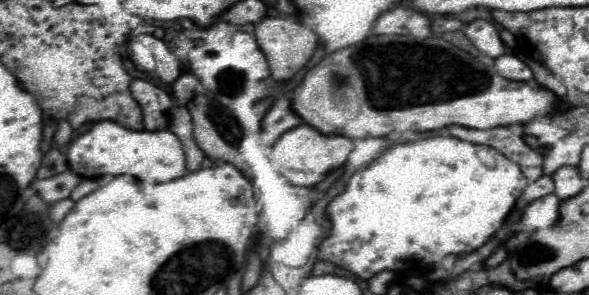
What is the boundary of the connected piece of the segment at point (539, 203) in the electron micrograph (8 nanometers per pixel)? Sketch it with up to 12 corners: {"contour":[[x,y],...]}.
{"contour":[[548,194],[526,206],[520,224],[538,230],[560,220],[560,198]]}

